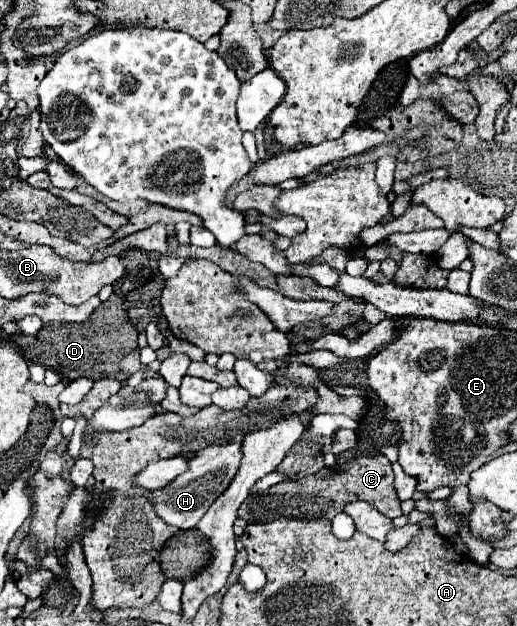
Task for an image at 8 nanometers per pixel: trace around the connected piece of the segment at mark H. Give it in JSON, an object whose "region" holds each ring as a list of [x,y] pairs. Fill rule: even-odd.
{"region":[[[226,444],[226,446],[208,446],[208,448],[200,450],[190,460],[188,470],[184,474],[180,474],[174,482],[170,482],[170,486],[164,486],[162,490],[146,492],[146,498],[152,502],[154,512],[158,516],[162,516],[162,520],[166,524],[172,524],[180,530],[196,528],[200,518],[210,508],[210,504],[218,498],[218,494],[222,494],[228,488],[230,480],[238,472],[238,466],[242,460],[240,448],[242,448],[240,444]]]}

